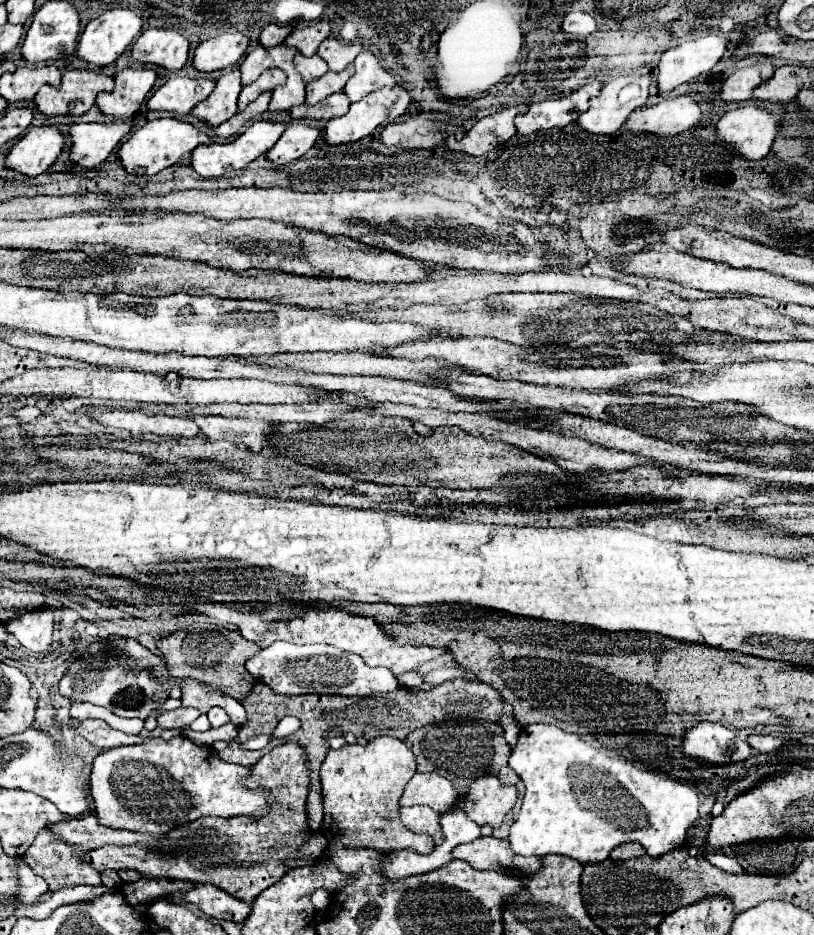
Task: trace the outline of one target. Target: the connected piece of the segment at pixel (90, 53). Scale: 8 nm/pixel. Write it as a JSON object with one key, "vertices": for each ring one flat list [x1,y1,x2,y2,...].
{"vertices":[[116,7,92,19,78,43,78,57,104,67,114,63,122,51,142,33,142,17,126,7]]}

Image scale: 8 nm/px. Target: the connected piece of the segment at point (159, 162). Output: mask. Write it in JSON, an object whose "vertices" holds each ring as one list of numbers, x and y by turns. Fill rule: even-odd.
{"vertices":[[162,117,162,119,148,121,144,127,134,131,132,137,120,147,118,157,128,173,142,175,142,171,144,171,148,175,154,175,154,173,162,171,164,167,174,165,184,155,190,155,198,145,210,145,210,143,212,143,212,137,208,137,196,125,178,121,178,119,170,119,170,117]]}

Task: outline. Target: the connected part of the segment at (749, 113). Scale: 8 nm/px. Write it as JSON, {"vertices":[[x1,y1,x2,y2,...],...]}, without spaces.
{"vertices":[[752,103,724,113,716,129,720,141,730,143,742,157,752,161,766,157,778,135,776,117]]}

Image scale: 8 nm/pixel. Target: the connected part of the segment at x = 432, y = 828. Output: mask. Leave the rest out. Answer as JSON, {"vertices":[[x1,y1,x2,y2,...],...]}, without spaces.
{"vertices":[[414,805,414,807,400,807,400,821,414,833,428,833,434,843,440,843,442,831,438,823,440,815,434,813,430,807]]}

